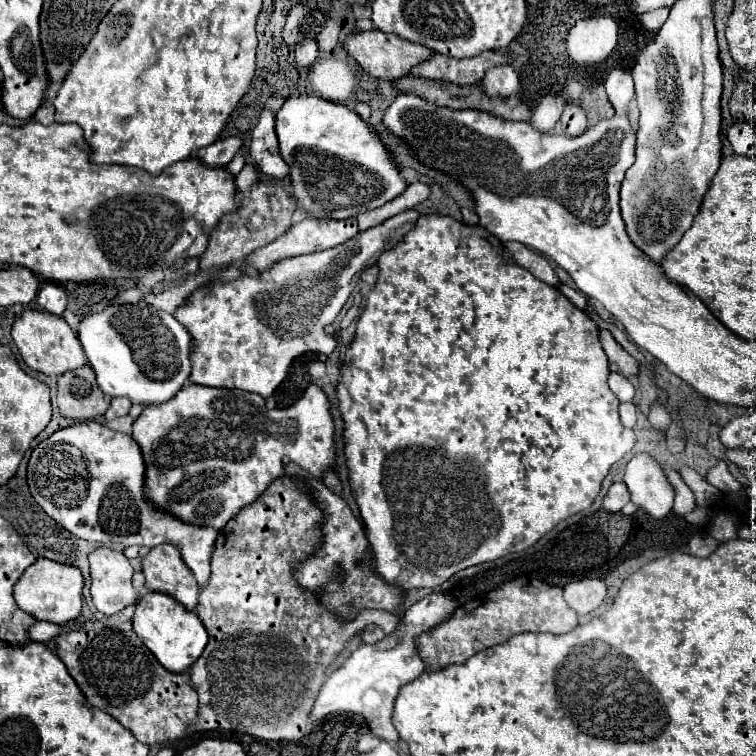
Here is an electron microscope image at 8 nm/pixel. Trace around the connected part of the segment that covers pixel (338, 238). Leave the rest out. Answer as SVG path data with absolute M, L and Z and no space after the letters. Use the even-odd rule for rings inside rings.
M306 218L300 224L294 224L284 236L276 238L272 244L256 250L254 254L250 254L246 258L246 262L250 262L252 266L272 266L276 264L280 258L290 258L290 256L300 256L300 254L310 254L310 252L320 252L320 250L328 250L332 246L338 246L346 240L350 240L352 236L358 234L358 224L356 218L348 218L348 220L332 220L332 218Z

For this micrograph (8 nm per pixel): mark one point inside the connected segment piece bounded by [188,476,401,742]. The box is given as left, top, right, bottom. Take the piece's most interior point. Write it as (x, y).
(270, 643)

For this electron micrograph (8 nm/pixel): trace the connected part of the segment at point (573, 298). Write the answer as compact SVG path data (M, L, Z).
M560 284L560 286L557 287L564 296L566 296L577 308L581 310L585 310L587 305L586 297L582 294L580 294L578 291L570 288L569 286L565 284Z

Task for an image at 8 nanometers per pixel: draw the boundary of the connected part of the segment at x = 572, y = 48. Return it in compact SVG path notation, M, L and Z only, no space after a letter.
M610 16L578 20L566 40L568 56L578 64L596 64L610 56L618 42L618 24Z

